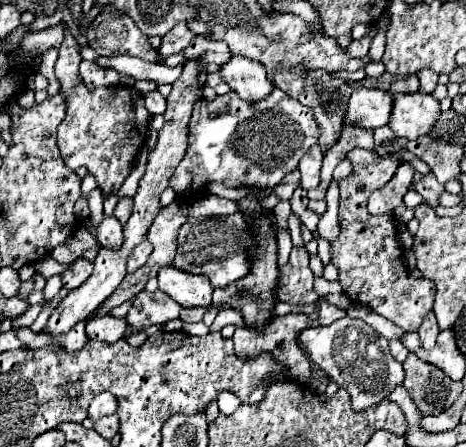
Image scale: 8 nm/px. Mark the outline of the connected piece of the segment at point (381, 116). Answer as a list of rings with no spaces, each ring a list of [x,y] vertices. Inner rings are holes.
[[[357,87],[349,99],[345,125],[361,125],[367,129],[377,129],[389,123],[393,99],[389,93],[379,89]]]

